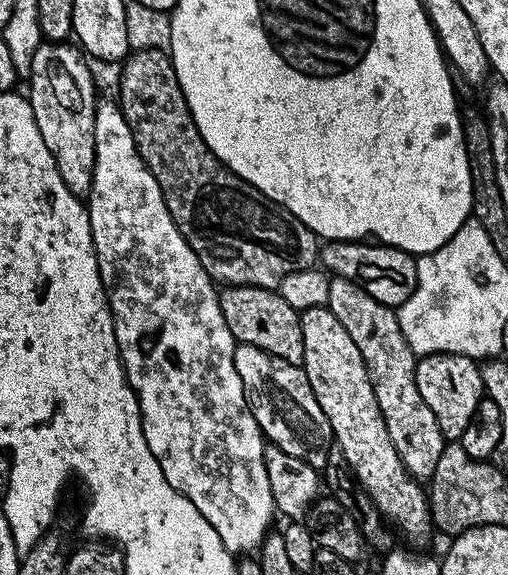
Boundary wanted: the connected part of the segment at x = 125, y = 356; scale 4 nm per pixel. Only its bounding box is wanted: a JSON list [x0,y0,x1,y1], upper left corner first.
[87,100,275,555]

